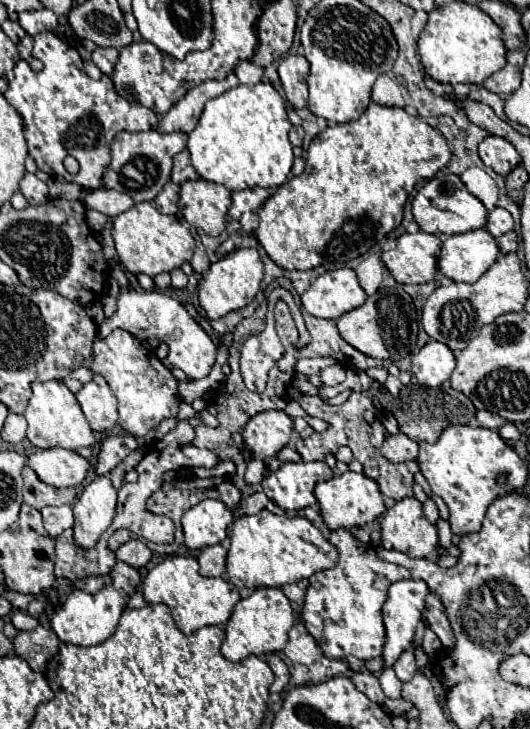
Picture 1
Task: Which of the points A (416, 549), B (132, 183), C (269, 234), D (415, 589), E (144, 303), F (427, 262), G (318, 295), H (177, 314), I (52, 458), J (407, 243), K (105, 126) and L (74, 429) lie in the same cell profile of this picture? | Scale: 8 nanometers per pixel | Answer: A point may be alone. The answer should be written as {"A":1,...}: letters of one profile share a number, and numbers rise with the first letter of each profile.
{"A":1,"B":2,"C":3,"D":4,"E":5,"F":6,"G":7,"H":5,"I":8,"J":6,"K":9,"L":10}

